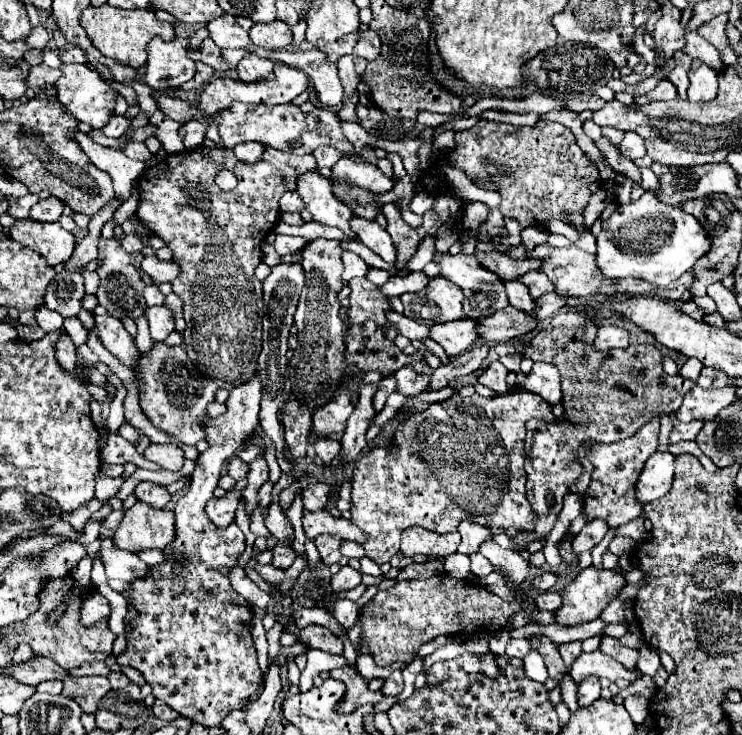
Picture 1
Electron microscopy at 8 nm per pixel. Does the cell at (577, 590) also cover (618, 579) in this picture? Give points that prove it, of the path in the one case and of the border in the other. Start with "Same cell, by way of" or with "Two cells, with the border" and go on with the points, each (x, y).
Same cell, by way of (591, 586)

